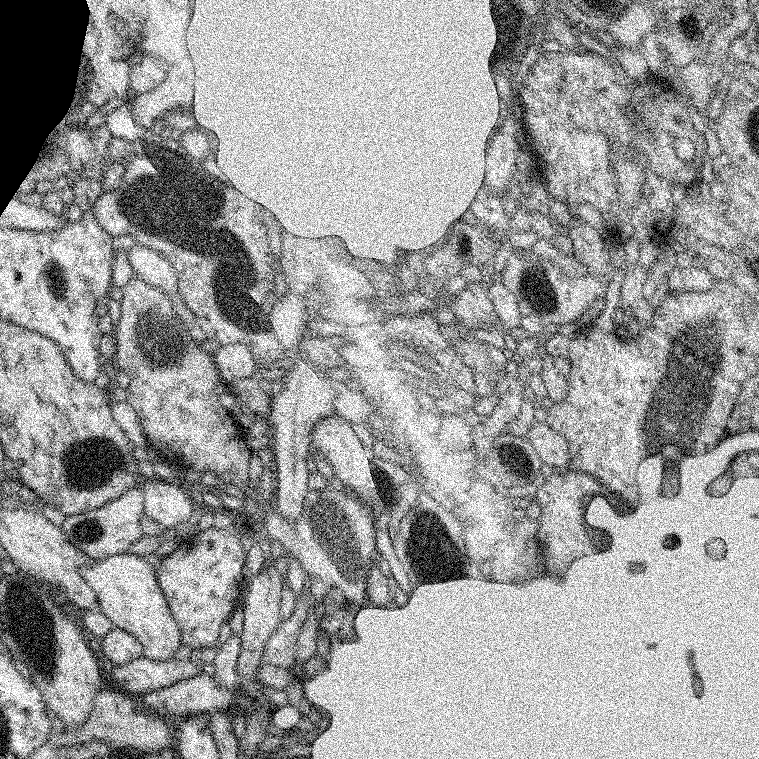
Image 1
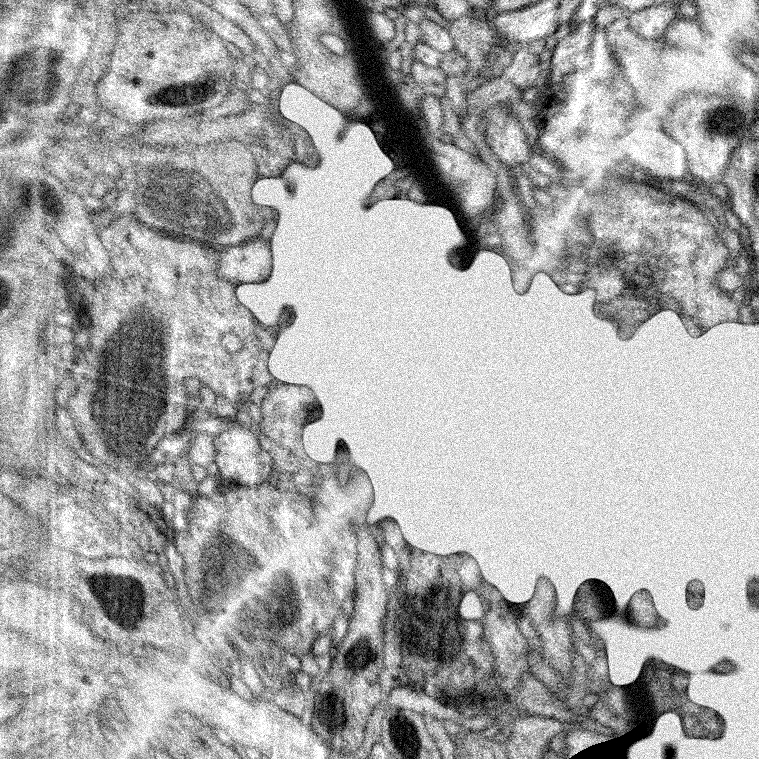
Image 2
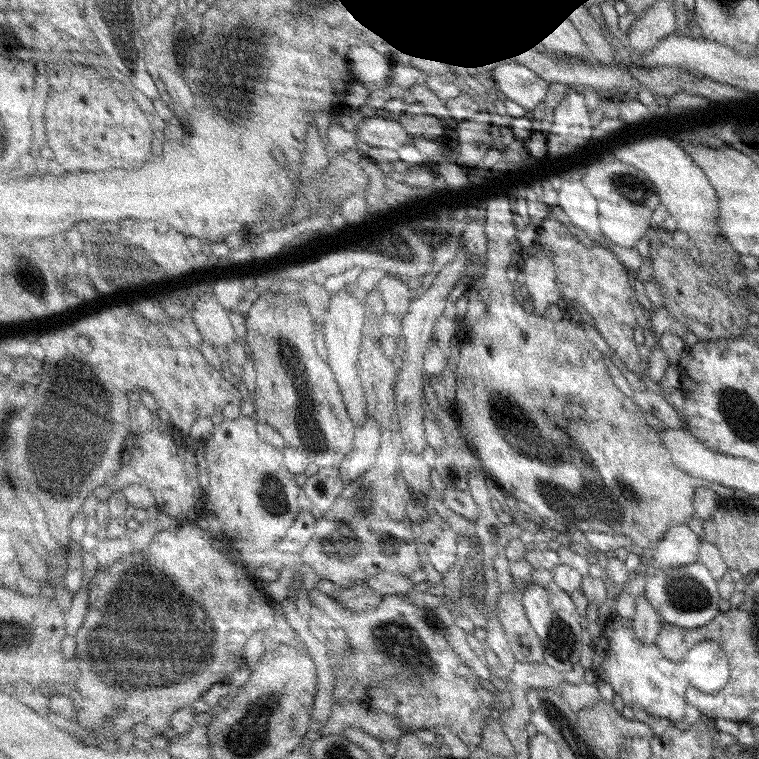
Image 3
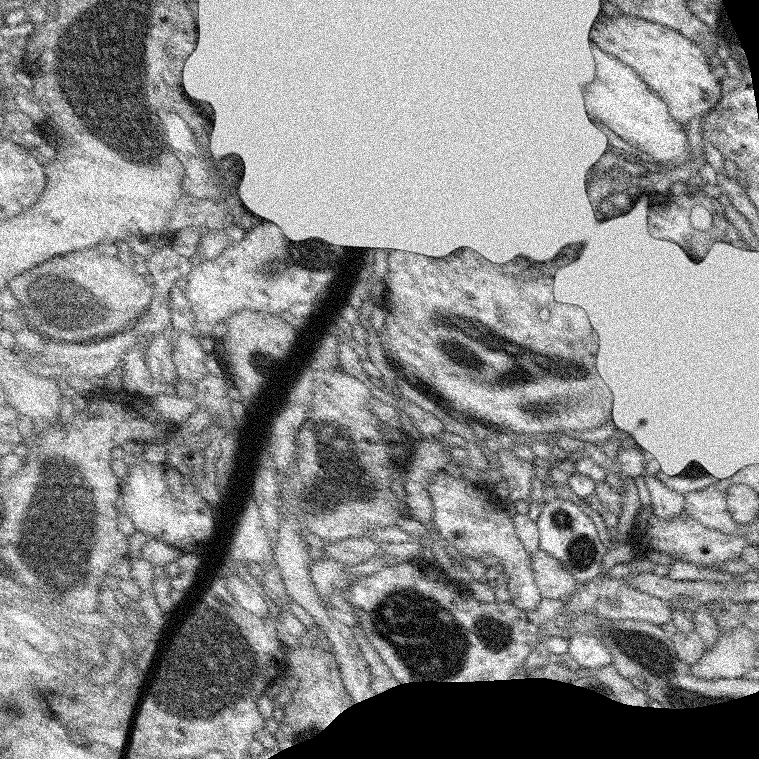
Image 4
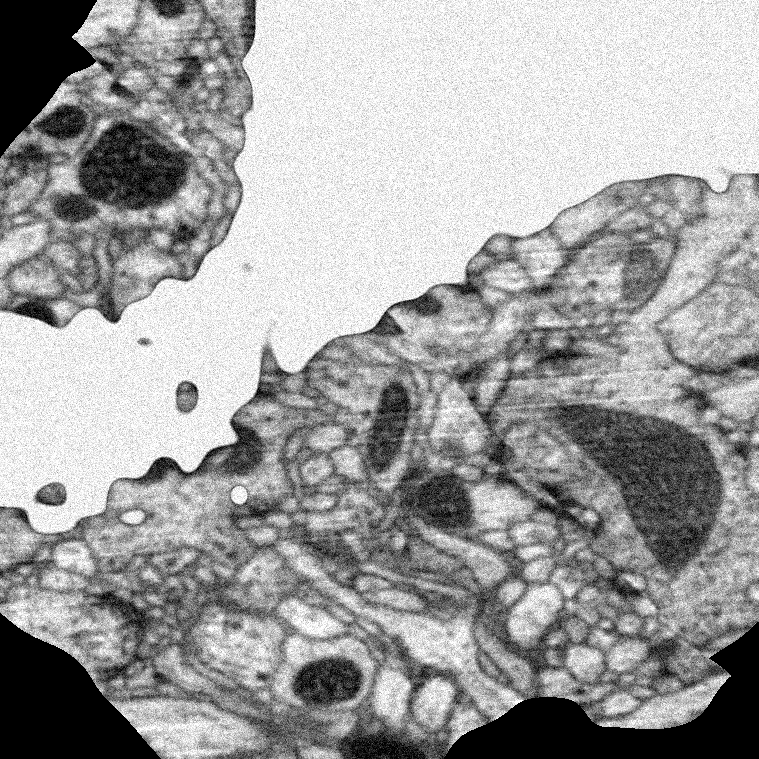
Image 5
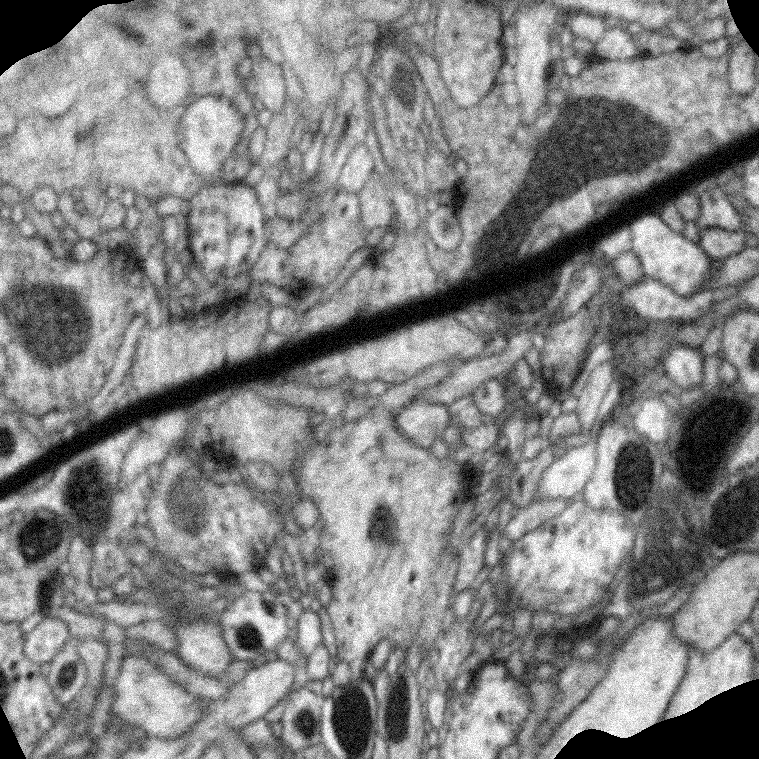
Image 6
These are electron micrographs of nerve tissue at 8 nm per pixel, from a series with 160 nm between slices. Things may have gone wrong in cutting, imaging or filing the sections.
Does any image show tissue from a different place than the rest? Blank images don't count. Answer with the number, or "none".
none

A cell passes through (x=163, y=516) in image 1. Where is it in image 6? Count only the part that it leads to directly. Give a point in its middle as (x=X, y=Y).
(x=566, y=478)

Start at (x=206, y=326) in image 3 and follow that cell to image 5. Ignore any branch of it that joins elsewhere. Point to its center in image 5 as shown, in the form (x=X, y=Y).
(x=507, y=275)

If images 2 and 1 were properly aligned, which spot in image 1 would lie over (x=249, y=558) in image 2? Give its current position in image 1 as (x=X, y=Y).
(x=622, y=162)

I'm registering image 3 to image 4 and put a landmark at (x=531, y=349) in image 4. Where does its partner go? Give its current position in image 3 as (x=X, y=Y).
(x=578, y=446)

